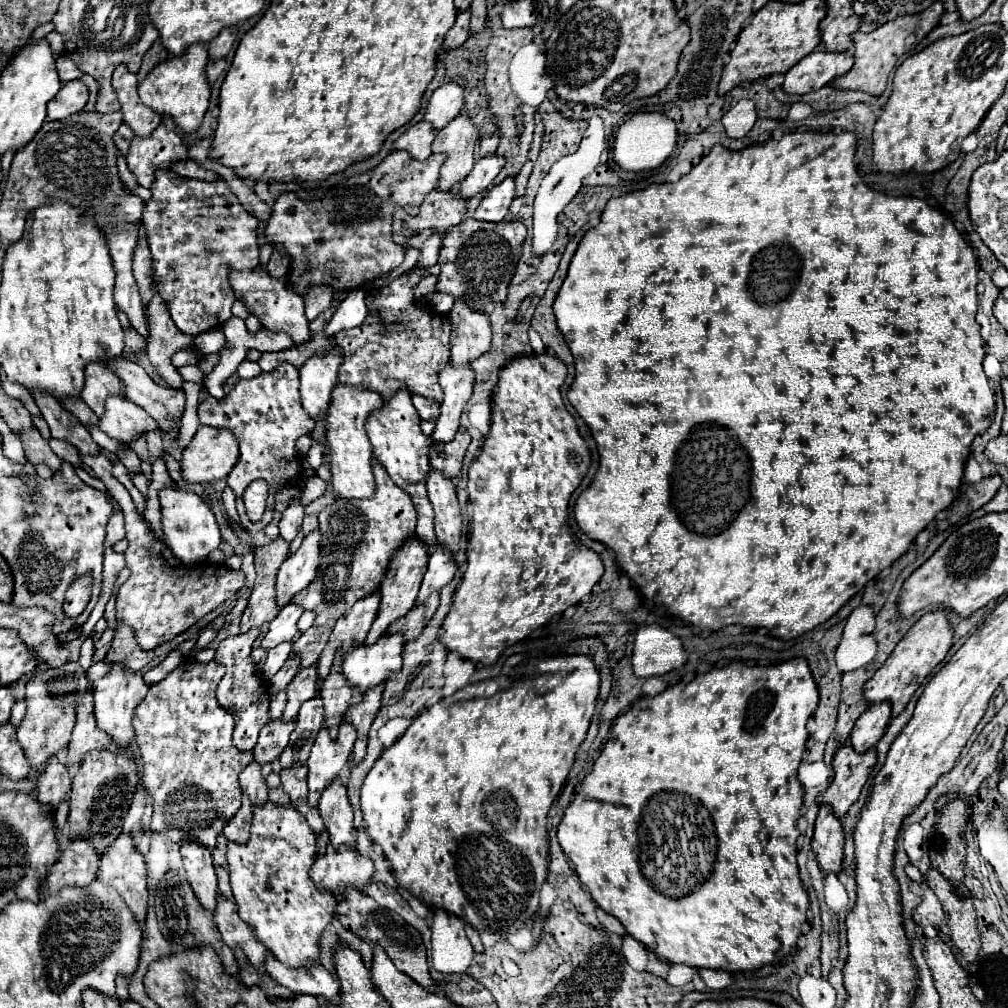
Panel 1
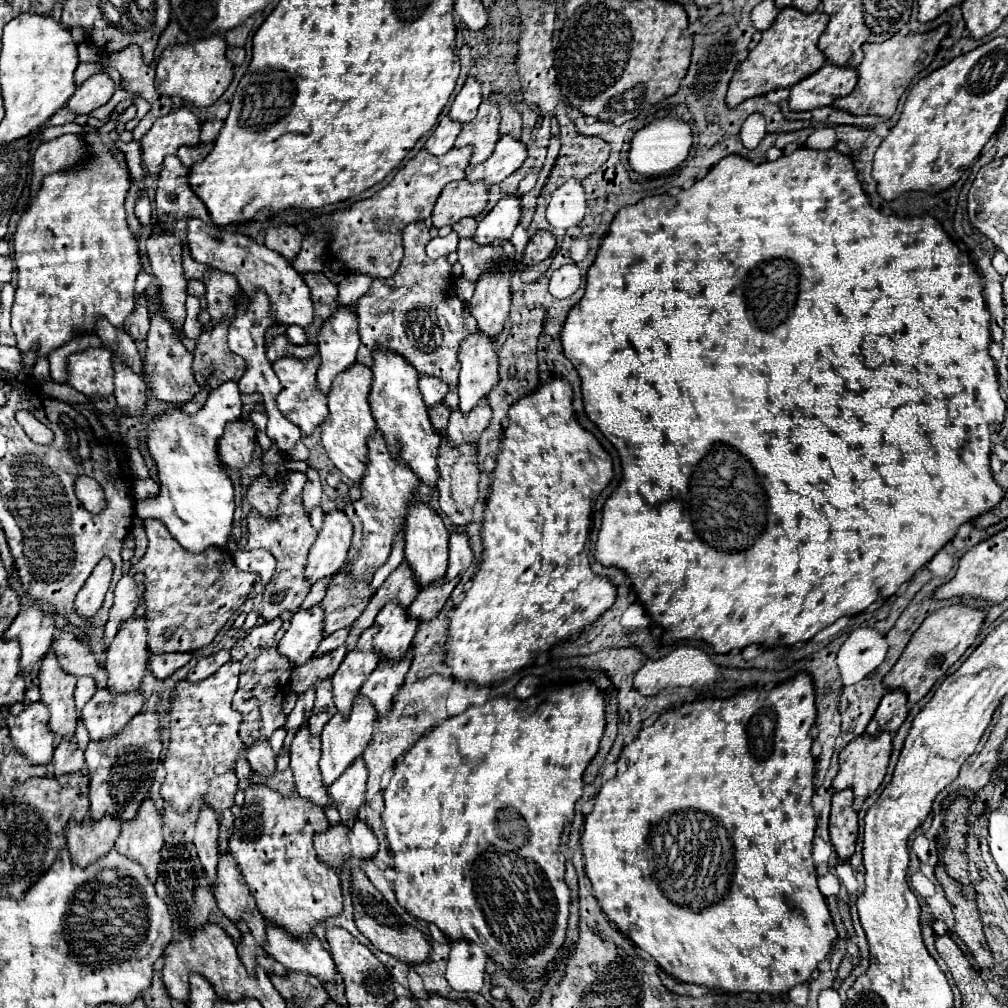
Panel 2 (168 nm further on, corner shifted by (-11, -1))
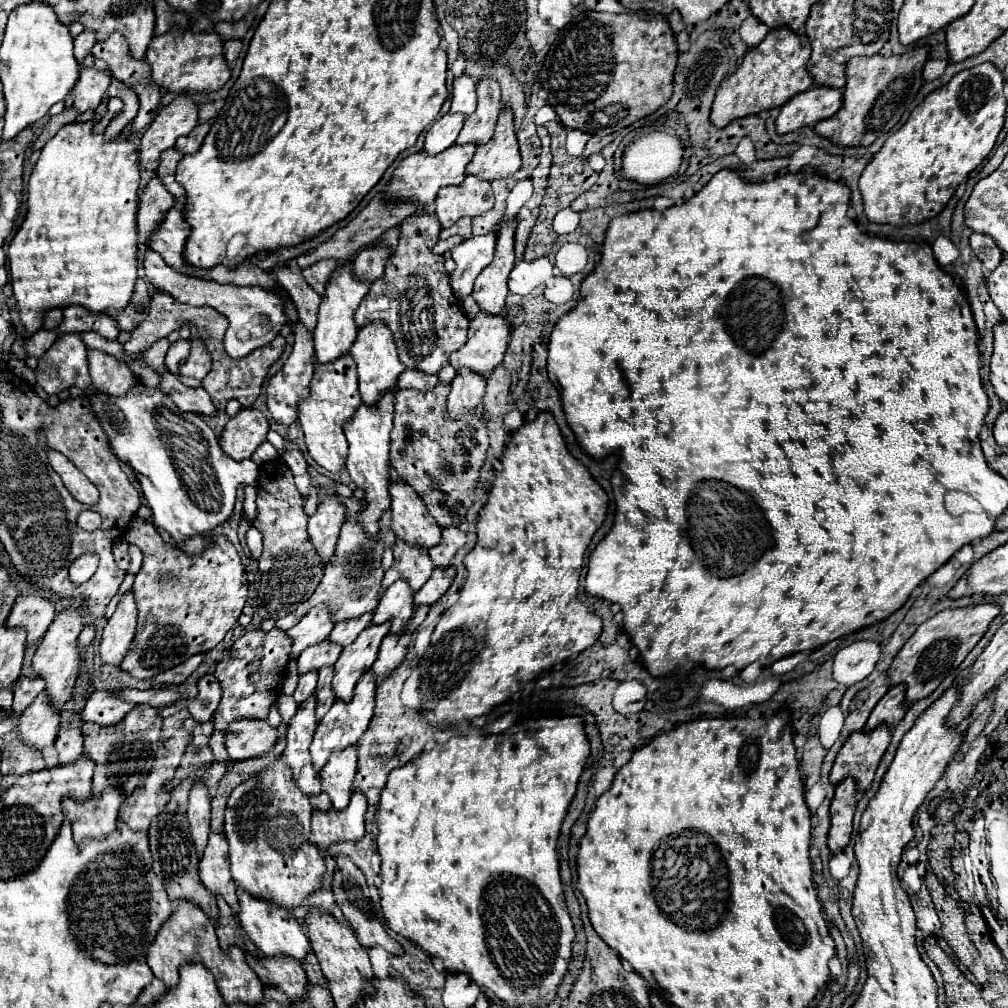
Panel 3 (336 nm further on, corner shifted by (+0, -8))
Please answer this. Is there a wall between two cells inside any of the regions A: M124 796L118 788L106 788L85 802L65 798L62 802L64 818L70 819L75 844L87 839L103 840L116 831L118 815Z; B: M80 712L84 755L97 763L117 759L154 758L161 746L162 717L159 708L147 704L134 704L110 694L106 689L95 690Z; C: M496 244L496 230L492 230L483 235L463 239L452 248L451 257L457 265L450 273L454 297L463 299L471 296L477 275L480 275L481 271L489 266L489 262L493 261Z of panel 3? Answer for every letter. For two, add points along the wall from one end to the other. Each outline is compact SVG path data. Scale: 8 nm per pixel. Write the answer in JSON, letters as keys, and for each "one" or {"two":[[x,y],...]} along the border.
{"A":"one","B":{"two":[[136,704],[123,718],[112,725],[102,726],[89,721],[82,721]]},"C":"one"}

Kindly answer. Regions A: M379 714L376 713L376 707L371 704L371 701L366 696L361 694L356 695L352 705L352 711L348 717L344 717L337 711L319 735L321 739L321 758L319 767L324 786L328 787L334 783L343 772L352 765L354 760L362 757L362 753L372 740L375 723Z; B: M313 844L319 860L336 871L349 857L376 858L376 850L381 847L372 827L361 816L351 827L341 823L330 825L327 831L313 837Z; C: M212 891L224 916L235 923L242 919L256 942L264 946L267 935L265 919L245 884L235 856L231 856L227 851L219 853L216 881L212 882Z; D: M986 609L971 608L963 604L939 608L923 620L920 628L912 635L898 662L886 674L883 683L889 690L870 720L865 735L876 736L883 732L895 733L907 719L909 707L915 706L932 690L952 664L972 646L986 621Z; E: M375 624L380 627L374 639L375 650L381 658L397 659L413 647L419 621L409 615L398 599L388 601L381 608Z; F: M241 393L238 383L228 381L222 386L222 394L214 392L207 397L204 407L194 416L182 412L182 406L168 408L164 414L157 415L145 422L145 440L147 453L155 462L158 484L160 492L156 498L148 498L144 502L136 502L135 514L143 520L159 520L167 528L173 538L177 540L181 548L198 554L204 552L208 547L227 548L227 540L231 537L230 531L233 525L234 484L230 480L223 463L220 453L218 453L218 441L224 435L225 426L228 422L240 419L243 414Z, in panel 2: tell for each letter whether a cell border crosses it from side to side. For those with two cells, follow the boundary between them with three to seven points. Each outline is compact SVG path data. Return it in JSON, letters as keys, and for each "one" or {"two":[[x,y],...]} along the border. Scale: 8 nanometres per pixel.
{"A":"one","B":"one","C":"one","D":{"two":[[889,691],[901,688],[906,693],[908,707]]},"E":"one","F":"one"}

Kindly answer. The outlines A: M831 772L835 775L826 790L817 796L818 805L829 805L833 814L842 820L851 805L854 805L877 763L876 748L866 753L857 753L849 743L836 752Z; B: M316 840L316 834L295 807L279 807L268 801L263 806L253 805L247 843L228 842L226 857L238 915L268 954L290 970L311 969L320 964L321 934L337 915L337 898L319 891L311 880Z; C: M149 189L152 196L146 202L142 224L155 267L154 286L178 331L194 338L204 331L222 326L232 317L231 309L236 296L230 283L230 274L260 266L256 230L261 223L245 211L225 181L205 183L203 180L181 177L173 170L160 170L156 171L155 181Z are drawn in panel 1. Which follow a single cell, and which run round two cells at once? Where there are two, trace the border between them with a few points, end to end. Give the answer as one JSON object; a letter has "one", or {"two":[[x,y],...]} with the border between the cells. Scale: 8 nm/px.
{"A":"one","B":"one","C":"one"}

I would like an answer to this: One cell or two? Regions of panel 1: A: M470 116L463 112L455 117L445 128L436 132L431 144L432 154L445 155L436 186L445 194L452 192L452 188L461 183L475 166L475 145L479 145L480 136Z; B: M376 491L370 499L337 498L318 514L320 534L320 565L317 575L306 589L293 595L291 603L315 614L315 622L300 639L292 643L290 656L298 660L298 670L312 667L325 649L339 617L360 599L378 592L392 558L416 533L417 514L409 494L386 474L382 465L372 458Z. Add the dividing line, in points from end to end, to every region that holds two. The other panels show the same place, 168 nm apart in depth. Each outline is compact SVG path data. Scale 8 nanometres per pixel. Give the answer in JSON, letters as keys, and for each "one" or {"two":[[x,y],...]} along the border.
{"A":"one","B":"one"}

